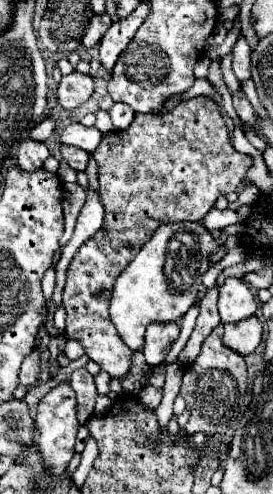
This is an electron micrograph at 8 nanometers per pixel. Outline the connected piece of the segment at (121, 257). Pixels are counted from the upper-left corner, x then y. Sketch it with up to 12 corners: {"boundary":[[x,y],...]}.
{"boundary":[[207,96],[137,114],[93,156],[103,228],[67,270],[67,338],[133,352],[117,276],[161,222],[203,220],[253,160]]}

